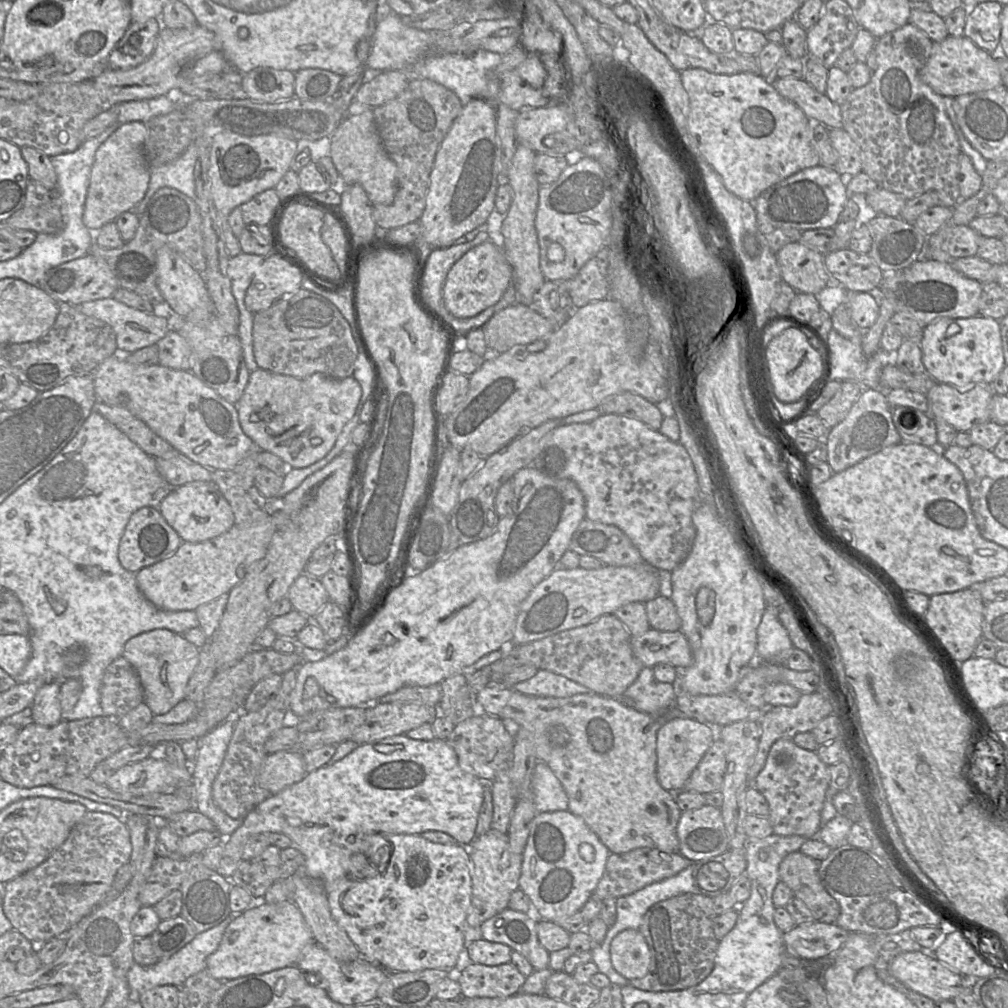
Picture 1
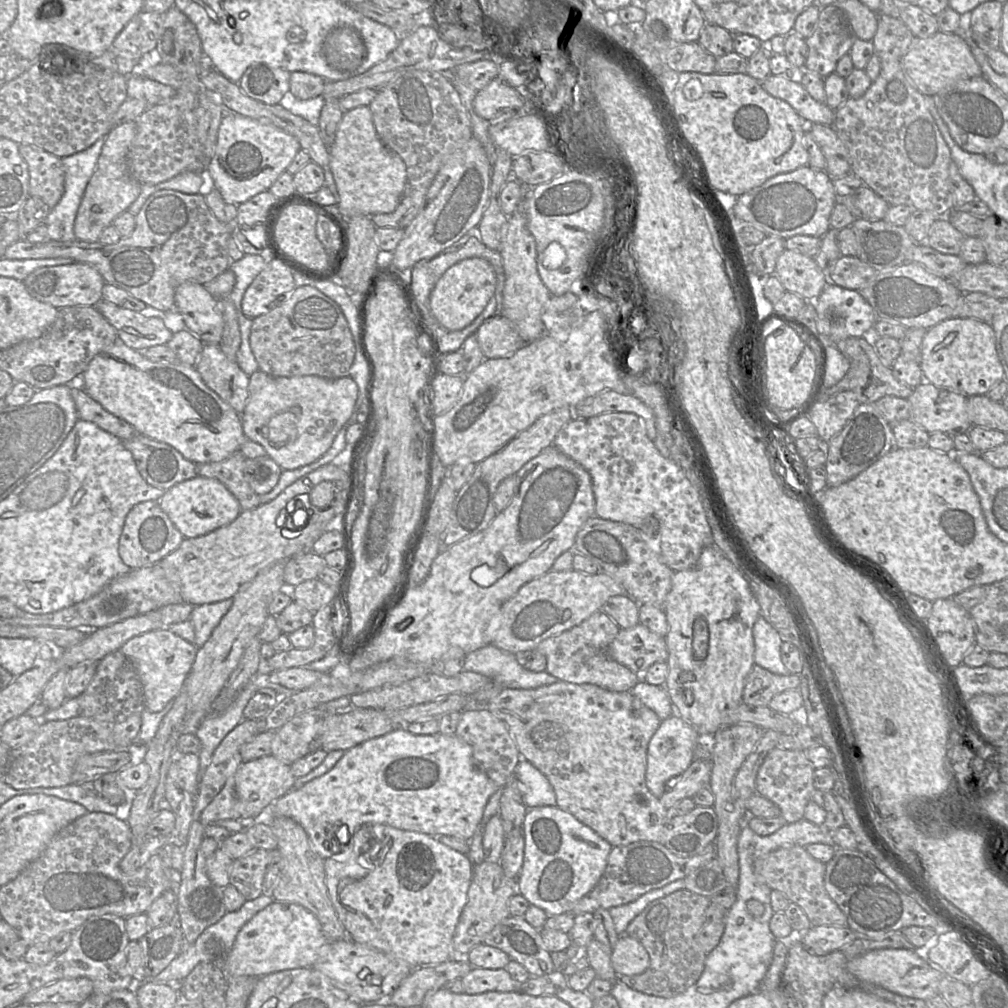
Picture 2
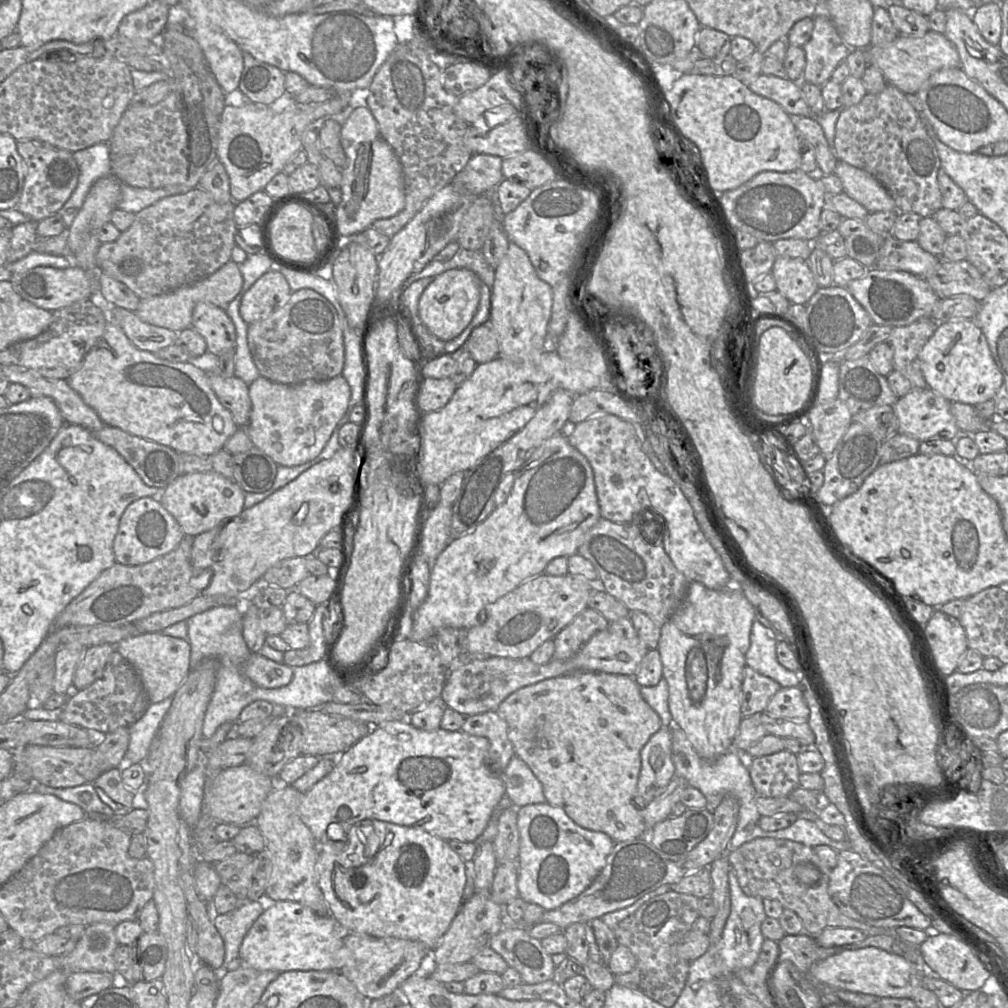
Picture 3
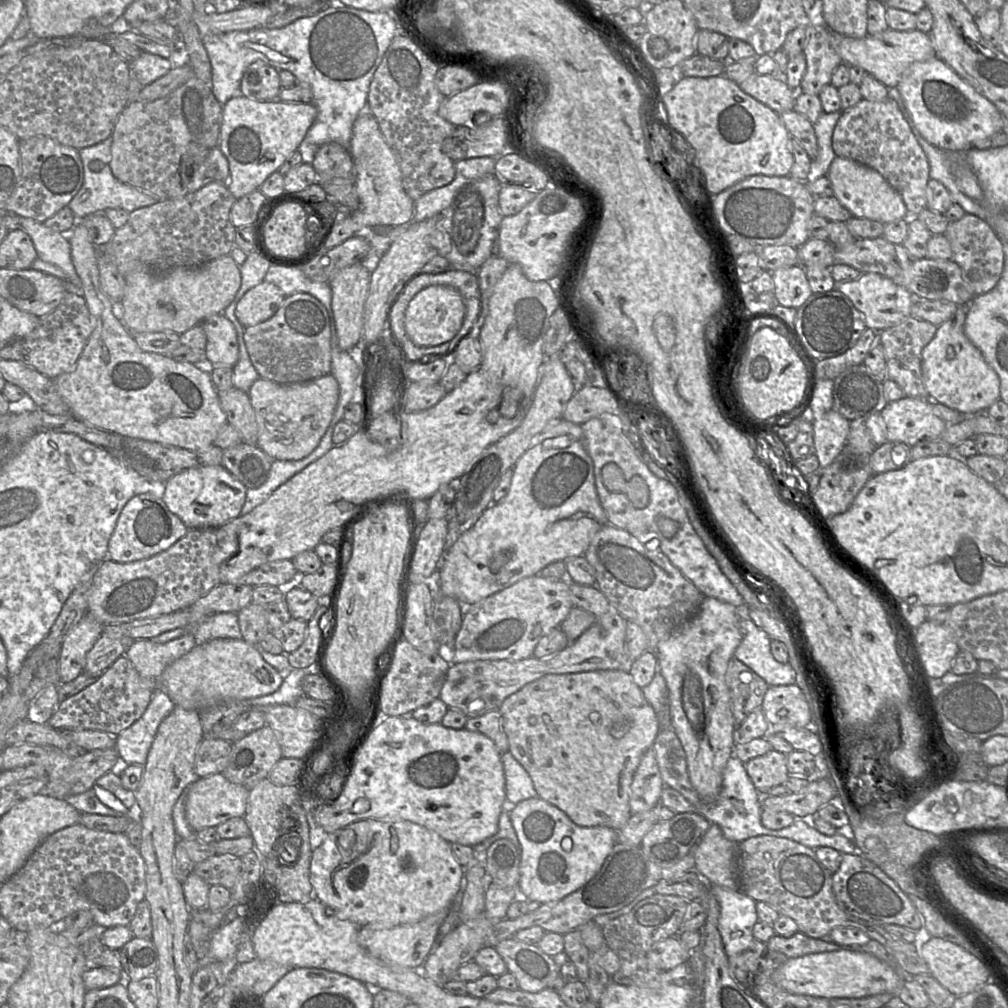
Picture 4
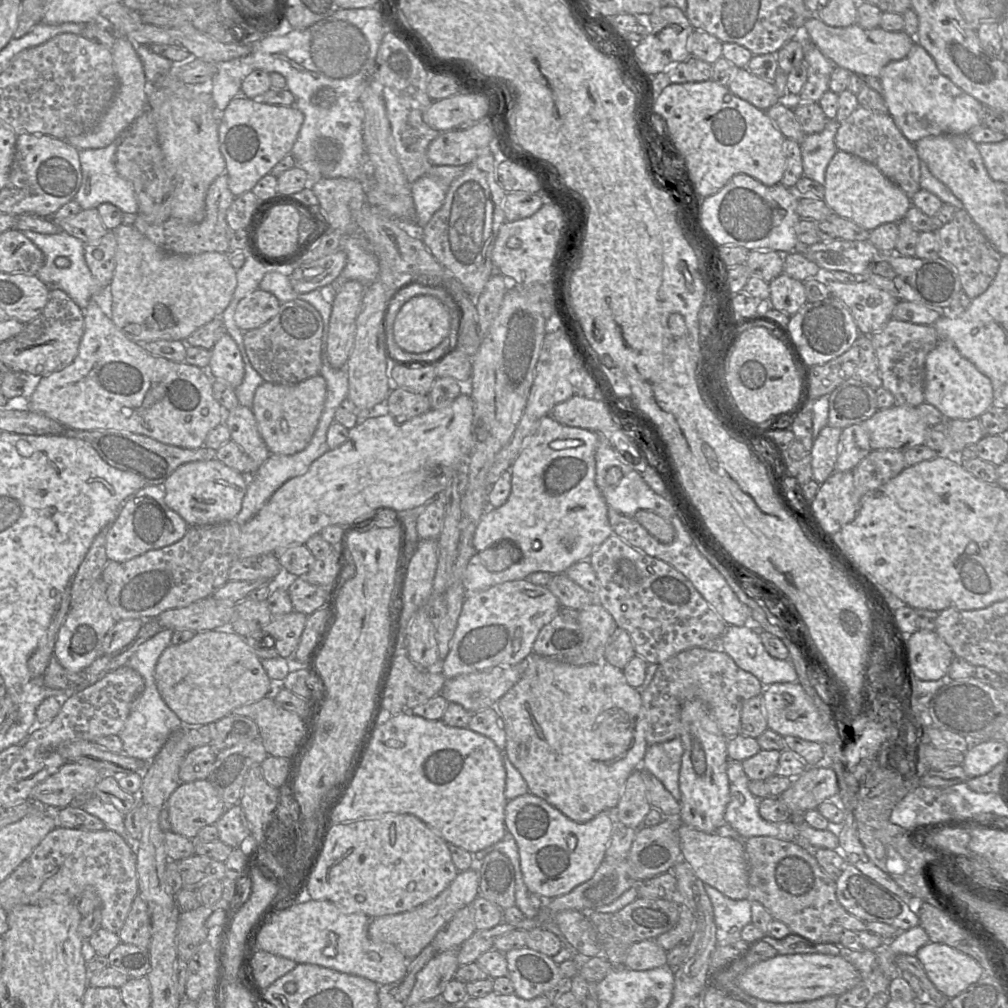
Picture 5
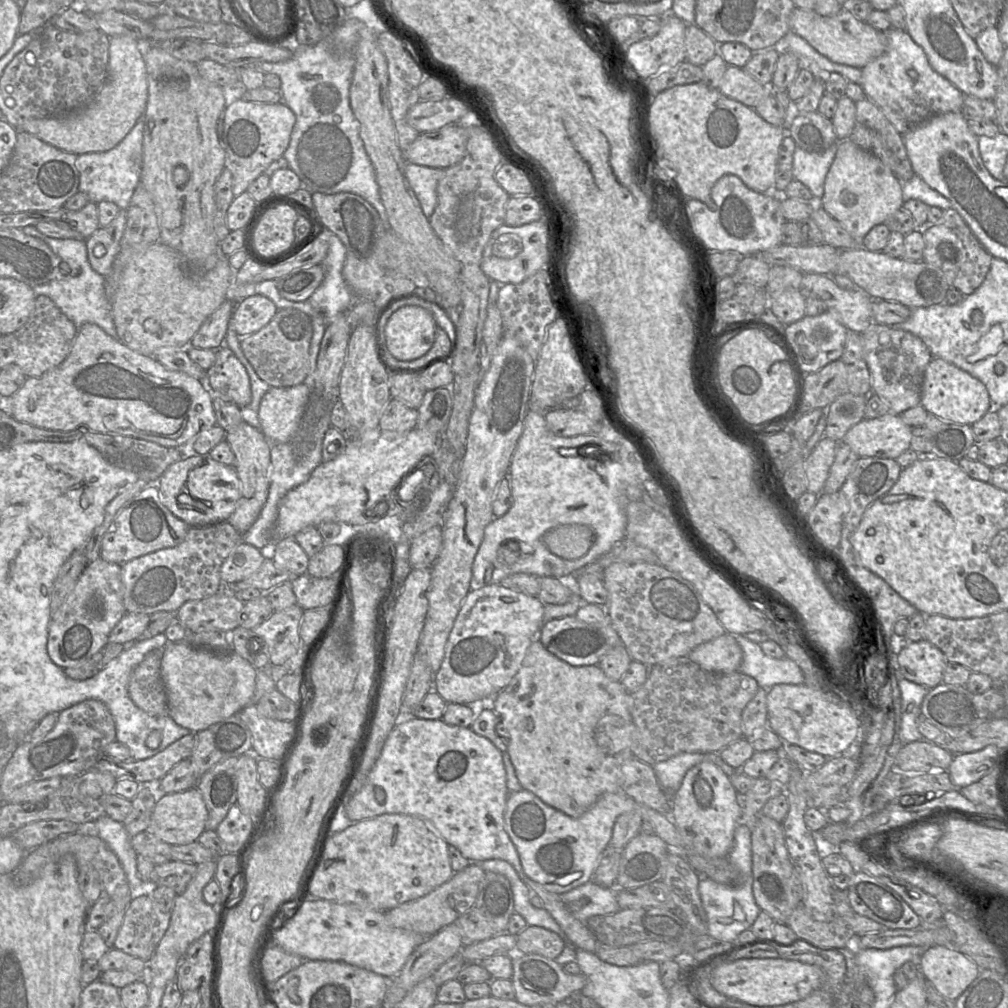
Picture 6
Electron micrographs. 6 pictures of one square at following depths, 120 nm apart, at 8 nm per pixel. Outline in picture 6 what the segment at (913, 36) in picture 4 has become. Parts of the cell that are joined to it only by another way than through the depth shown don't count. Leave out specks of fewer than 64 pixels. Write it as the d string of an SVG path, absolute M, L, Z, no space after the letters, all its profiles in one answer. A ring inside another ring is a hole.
M843 6L840 12L832 17L821 16L814 10L795 7L789 25L790 30L805 39L817 52L838 64L862 69L886 49L885 33L857 19L849 6Z

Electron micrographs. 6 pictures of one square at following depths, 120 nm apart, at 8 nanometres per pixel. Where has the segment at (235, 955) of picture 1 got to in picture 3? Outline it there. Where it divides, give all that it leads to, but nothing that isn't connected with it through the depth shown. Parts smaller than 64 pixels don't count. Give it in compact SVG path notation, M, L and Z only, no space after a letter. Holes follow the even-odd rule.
M268 901L264 912L245 935L239 959L258 971L340 971L348 959L343 946L342 929L329 915L318 915L312 909L293 901Z

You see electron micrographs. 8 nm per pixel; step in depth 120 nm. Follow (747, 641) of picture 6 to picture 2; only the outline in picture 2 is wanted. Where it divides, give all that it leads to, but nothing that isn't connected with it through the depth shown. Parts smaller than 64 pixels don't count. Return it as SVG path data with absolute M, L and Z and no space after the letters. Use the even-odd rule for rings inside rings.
M760 615L752 629L754 664L774 674L789 675L781 659L782 640L778 632Z

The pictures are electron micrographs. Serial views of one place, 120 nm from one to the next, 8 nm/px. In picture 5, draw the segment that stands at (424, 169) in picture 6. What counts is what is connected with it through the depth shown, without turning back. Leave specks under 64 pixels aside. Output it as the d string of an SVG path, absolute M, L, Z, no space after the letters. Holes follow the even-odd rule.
M432 165L429 171L411 184L415 205L415 223L421 231L440 209L451 182L462 174L466 165Z

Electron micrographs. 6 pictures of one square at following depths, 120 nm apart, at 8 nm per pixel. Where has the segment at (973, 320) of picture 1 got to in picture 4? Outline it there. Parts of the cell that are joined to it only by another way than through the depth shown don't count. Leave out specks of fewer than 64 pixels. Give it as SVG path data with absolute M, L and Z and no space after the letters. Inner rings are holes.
M958 305L955 313L938 326L933 339L923 348L922 379L928 399L960 413L985 413L1000 399L1000 378L964 333L968 306Z

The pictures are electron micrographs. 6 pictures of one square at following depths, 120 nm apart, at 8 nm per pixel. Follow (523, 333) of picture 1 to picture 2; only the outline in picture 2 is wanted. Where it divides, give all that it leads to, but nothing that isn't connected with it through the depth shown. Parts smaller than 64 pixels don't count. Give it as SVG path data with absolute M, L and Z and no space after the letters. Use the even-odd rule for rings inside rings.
M502 314L485 320L475 334L485 359L510 357L525 344Z

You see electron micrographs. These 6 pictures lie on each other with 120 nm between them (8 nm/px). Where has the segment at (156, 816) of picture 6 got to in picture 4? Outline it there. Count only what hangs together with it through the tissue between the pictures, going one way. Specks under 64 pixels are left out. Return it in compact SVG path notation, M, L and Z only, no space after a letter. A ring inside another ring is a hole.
M222 773L196 779L188 786L185 803L185 817L189 826L198 832L204 828L217 827L231 818L243 817L246 813L249 791L244 786L230 782Z

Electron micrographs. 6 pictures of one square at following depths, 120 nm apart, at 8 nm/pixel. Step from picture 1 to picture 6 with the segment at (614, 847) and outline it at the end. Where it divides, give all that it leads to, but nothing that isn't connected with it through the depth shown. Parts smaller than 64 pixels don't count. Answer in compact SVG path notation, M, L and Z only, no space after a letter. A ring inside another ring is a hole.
M535 638L527 649L519 671L509 685L495 695L493 699L488 699L484 702L482 709L493 710L499 716L503 724L503 733L501 733L500 736L509 739L507 753L522 789L532 792L550 807L558 809L573 818L578 818L603 794L621 792L621 765L626 759L634 757L630 749L633 741L633 732L635 730L631 715L631 693L623 686L621 681L609 679L599 665L572 666L550 653L542 645L541 641ZM603 731L605 731L612 743L608 748L598 744L598 742L603 740Z

